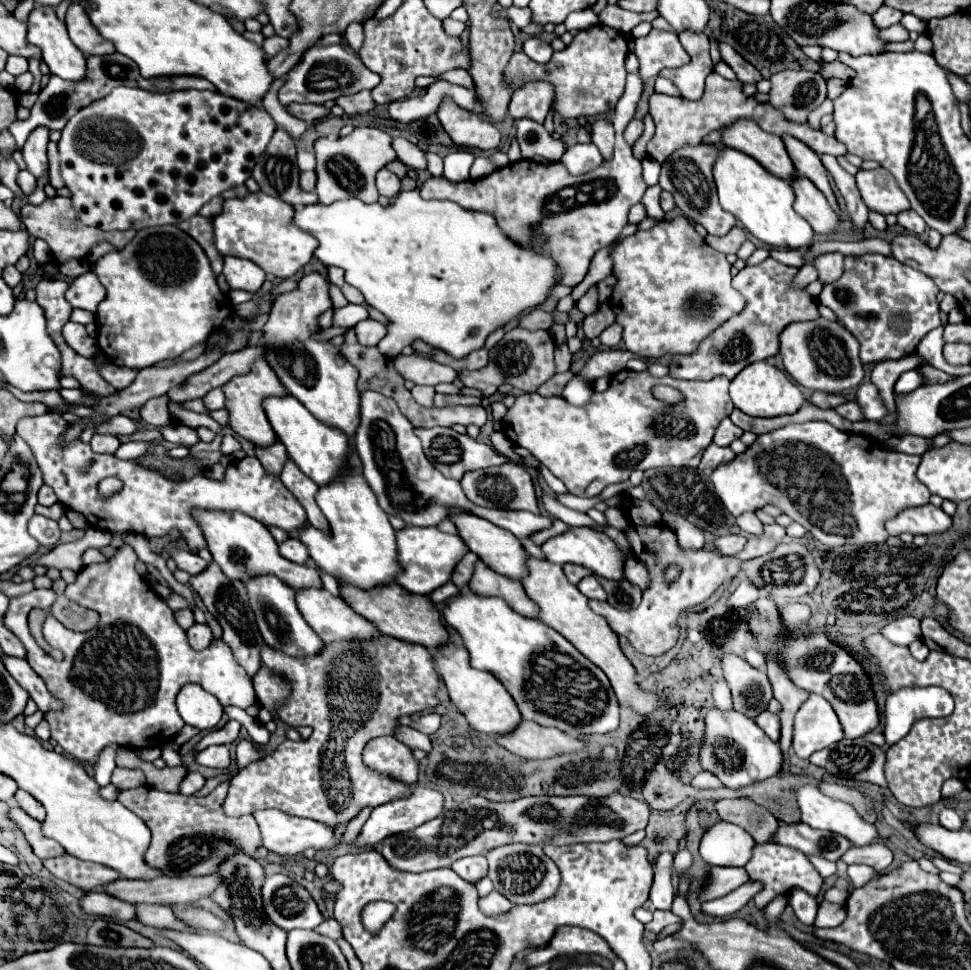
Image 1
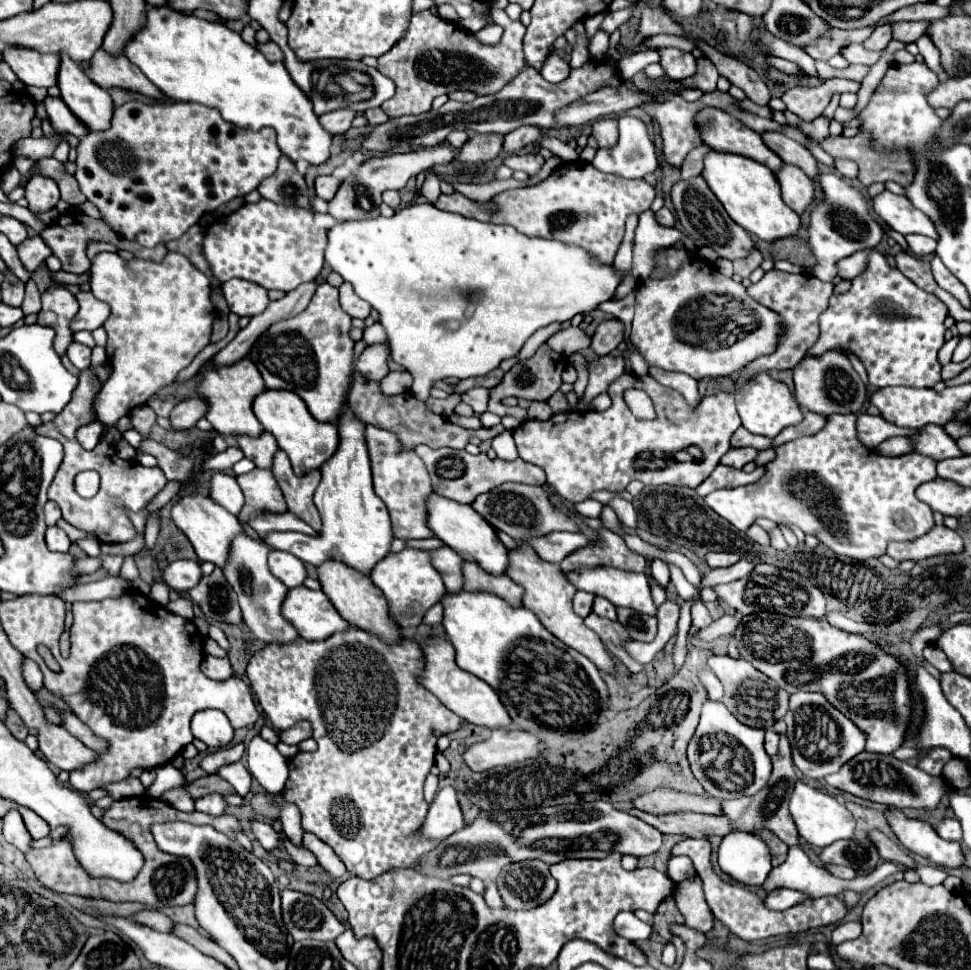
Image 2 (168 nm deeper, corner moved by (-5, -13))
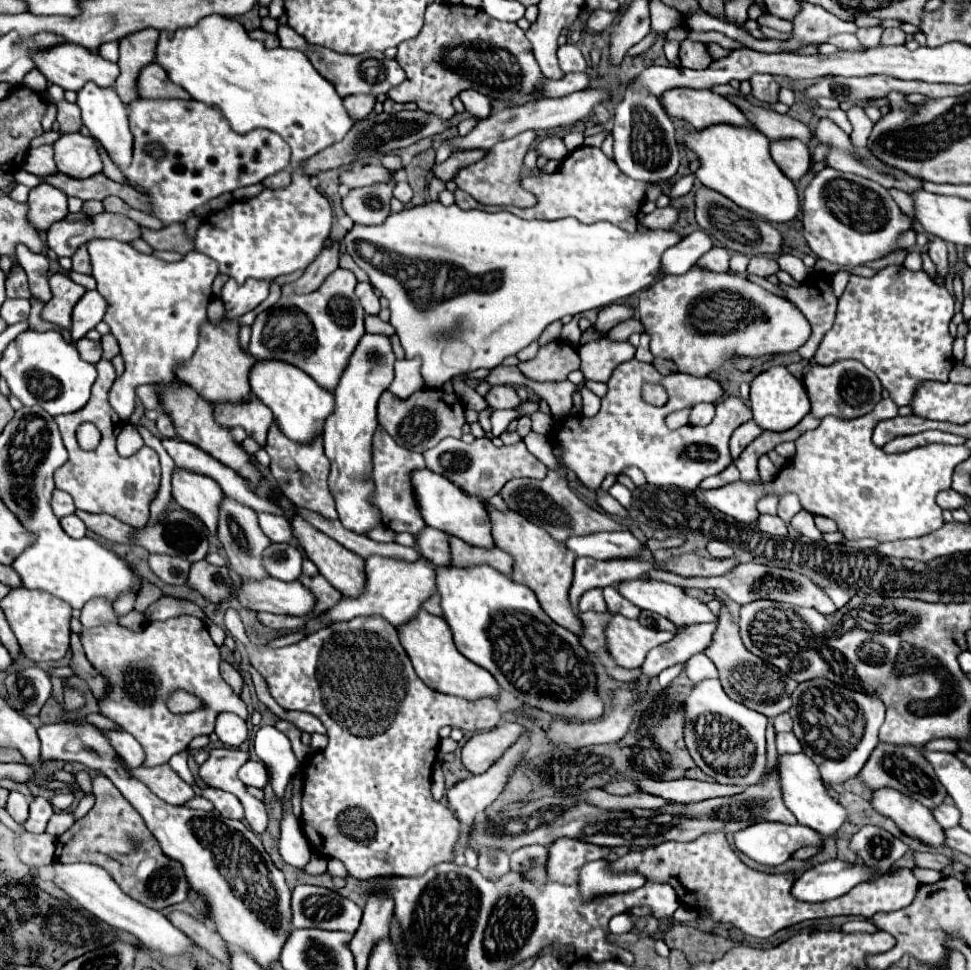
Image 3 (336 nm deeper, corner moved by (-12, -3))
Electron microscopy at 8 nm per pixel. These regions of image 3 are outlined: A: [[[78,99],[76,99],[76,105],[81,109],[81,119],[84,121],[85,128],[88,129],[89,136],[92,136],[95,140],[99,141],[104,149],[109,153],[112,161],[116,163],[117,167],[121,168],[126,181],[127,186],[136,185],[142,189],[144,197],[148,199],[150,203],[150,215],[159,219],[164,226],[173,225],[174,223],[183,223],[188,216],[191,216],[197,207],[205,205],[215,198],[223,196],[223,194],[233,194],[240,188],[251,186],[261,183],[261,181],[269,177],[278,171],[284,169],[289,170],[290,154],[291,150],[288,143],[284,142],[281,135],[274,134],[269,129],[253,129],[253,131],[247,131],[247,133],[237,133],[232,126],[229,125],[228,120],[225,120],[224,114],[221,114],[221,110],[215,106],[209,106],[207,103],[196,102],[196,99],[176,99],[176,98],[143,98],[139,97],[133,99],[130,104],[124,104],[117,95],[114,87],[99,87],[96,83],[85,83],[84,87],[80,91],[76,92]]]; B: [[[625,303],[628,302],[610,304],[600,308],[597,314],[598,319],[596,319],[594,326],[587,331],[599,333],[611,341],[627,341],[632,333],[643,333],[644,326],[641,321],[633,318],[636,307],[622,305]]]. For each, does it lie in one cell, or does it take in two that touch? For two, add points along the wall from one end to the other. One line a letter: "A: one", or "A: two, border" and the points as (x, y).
A: two, border (127, 104), (128, 127), (132, 135), (132, 152), (128, 164), (120, 167)
B: two, border (632, 318), (620, 320), (606, 335)

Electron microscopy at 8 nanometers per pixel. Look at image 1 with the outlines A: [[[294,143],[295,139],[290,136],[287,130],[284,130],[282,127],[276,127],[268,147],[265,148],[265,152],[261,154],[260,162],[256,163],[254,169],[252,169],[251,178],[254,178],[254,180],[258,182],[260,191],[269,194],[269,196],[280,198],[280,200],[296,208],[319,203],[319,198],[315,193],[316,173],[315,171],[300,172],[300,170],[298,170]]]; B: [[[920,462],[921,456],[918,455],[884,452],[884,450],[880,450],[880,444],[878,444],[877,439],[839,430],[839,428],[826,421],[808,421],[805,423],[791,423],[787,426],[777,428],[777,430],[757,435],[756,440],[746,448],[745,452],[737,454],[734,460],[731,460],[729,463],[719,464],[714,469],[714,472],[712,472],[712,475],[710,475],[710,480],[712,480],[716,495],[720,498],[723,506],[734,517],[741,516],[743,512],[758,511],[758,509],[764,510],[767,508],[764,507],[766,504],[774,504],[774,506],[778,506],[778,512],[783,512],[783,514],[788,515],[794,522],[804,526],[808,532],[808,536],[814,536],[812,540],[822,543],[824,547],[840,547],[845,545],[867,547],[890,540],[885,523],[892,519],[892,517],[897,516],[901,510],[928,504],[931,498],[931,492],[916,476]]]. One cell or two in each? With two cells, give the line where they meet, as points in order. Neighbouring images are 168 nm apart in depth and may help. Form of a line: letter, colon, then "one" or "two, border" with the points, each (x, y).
A: two, border (301, 172), (298, 175), (299, 187), (305, 191), (314, 191)
B: one

